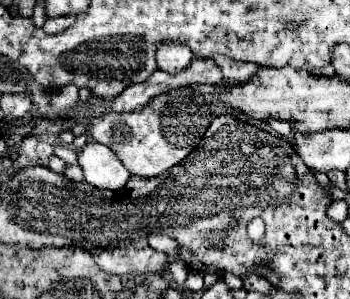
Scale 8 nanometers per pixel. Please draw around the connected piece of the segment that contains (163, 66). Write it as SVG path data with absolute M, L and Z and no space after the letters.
M161 43L157 49L157 65L161 71L175 75L191 65L193 53L187 45L181 43Z

